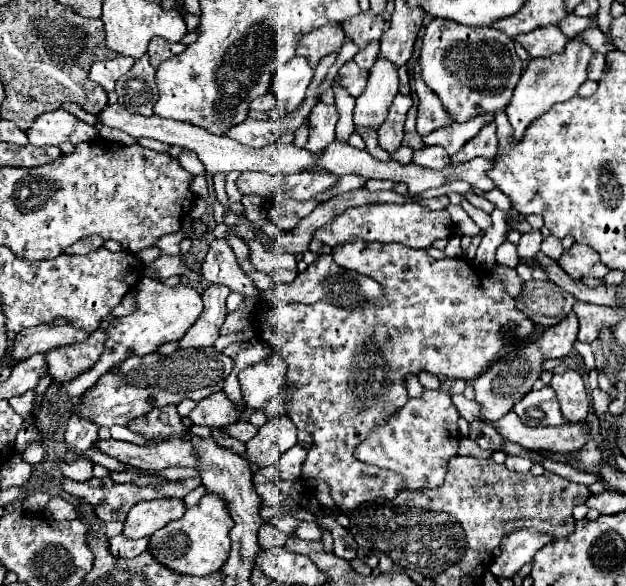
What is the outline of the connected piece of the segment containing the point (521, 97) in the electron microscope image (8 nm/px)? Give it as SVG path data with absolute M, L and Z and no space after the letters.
M570 40L568 48L564 48L564 52L560 56L552 56L552 58L534 58L526 64L520 84L516 86L516 92L506 108L508 120L514 126L514 136L522 136L524 128L536 120L536 116L542 116L552 104L556 102L564 102L568 98L572 98L580 84L588 78L588 64L592 60L596 52L592 50L592 46L584 40Z

